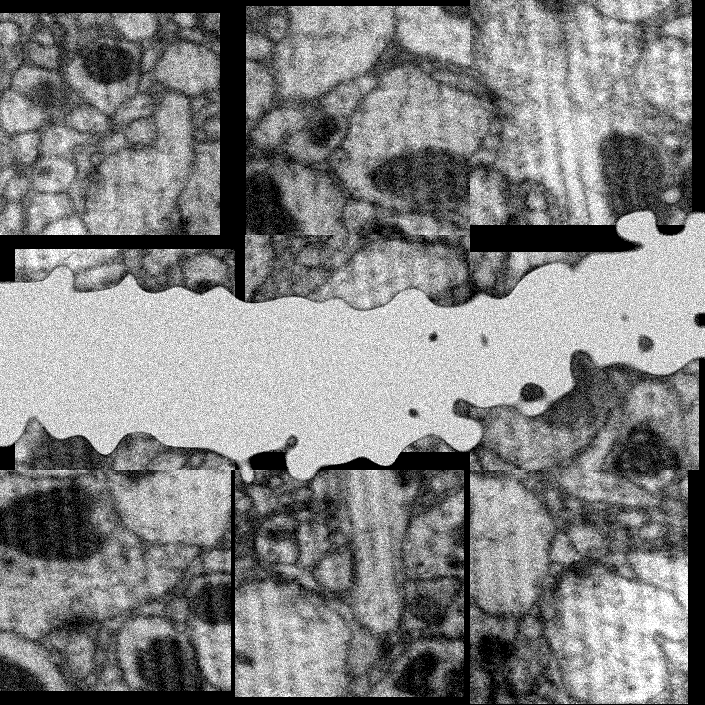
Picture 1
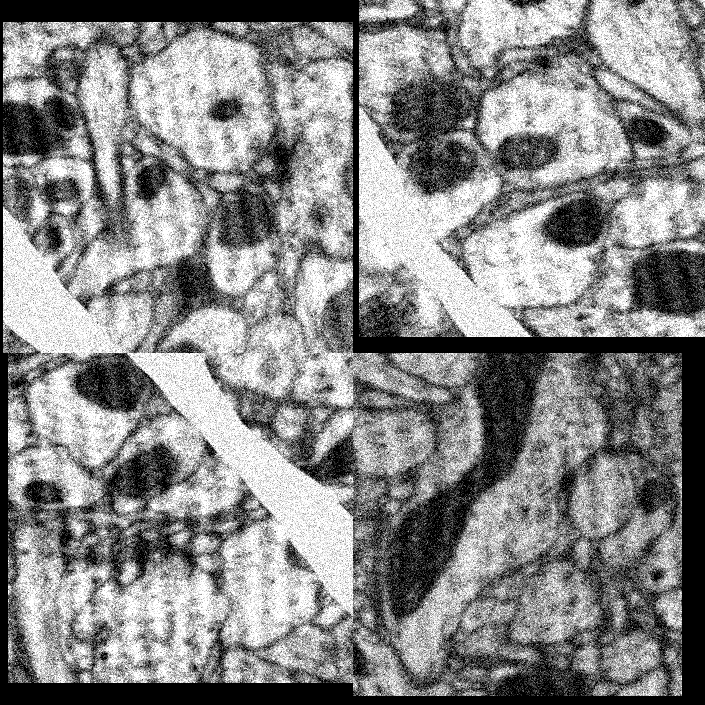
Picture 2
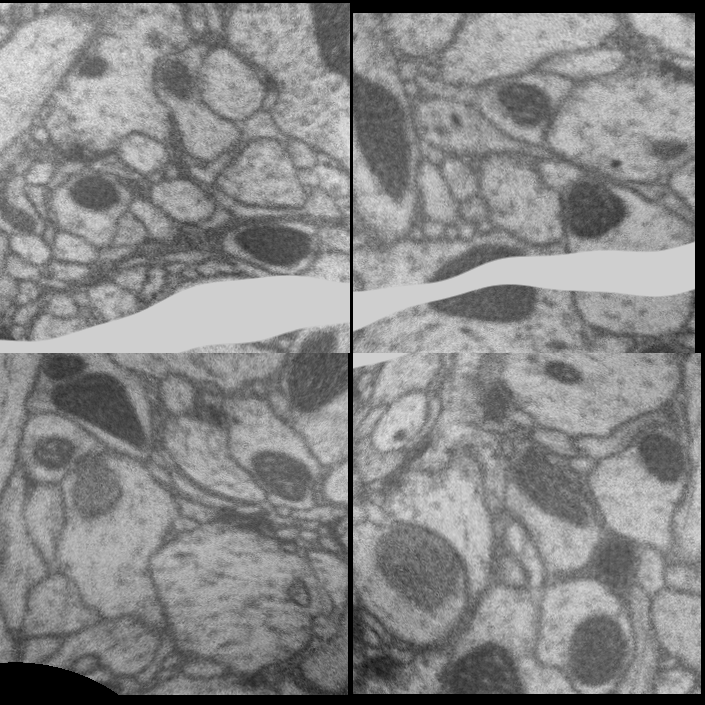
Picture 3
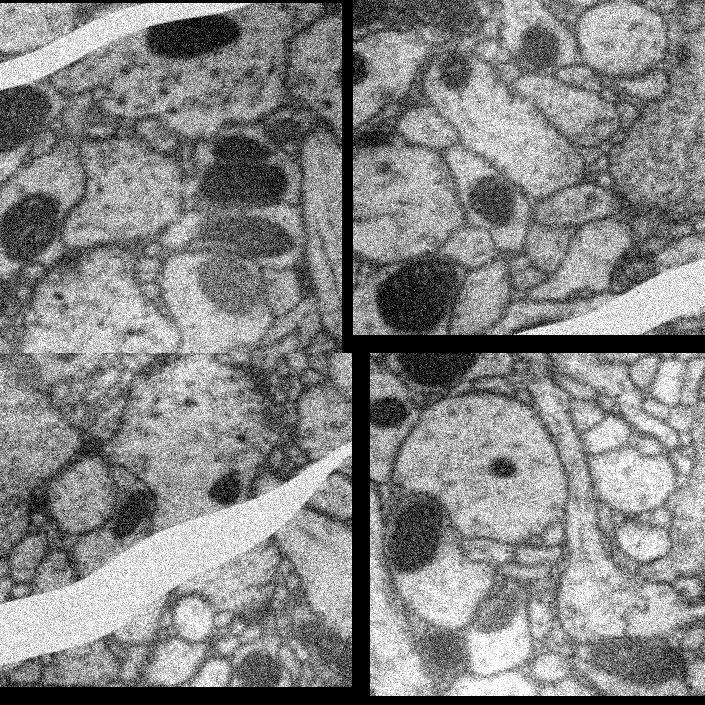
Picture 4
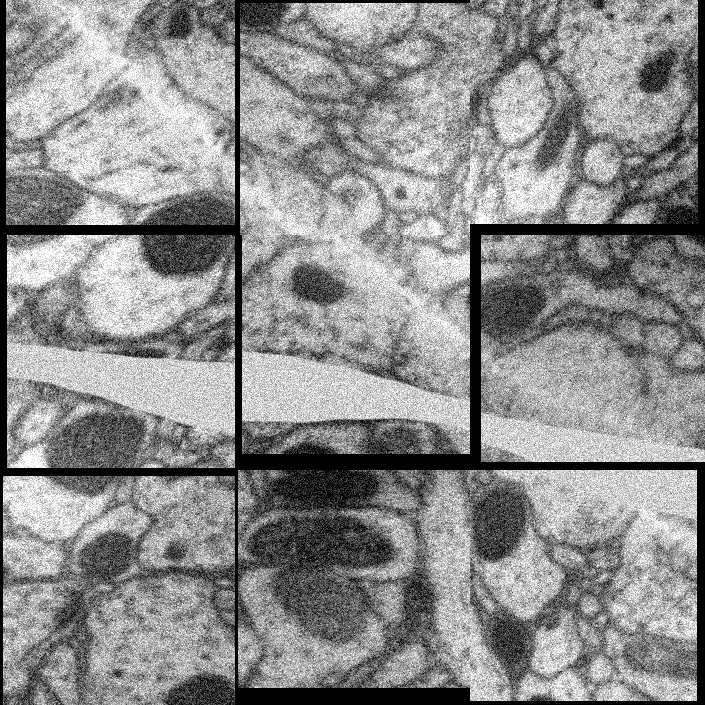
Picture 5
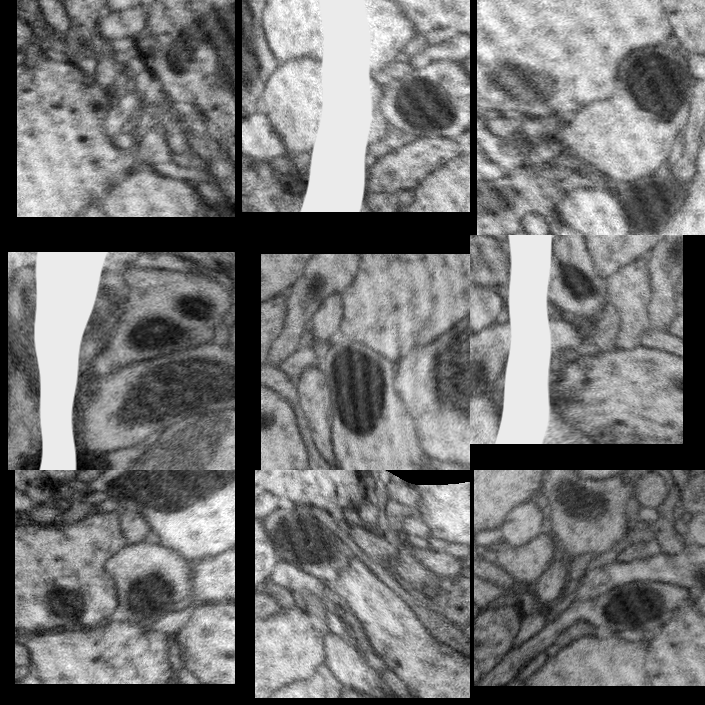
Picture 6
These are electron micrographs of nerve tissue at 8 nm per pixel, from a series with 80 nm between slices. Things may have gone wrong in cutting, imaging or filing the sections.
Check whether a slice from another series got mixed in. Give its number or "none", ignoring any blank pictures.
none

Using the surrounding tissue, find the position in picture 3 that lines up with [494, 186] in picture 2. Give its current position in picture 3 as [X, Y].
[680, 179]

